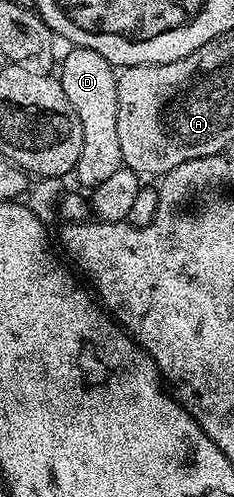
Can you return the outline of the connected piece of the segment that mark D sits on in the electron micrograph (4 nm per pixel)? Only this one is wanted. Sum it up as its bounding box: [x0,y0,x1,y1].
[57,47,124,189]

